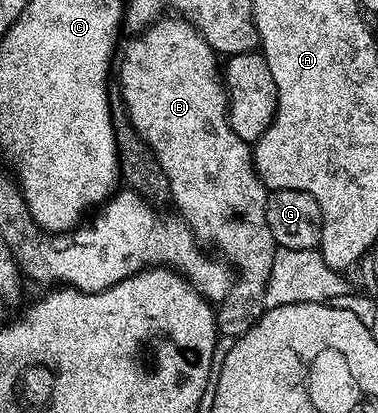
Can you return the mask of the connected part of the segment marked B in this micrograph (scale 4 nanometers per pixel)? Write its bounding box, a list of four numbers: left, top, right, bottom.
[118,17,278,337]

